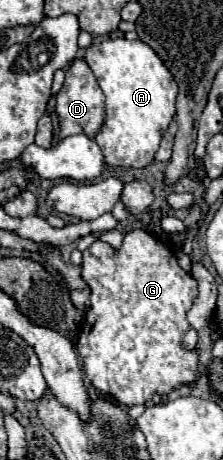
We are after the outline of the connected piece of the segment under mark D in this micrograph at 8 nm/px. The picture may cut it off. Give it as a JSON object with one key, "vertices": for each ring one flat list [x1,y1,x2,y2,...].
{"vertices":[[75,59,69,65,67,75,65,75,65,85,57,93,55,113,57,113,57,121,59,121,57,139,65,139,65,137,77,135,77,133,83,133,93,139,99,133,99,129,105,121,105,97,103,97,103,91,99,87,93,71,85,63,85,59]]}

